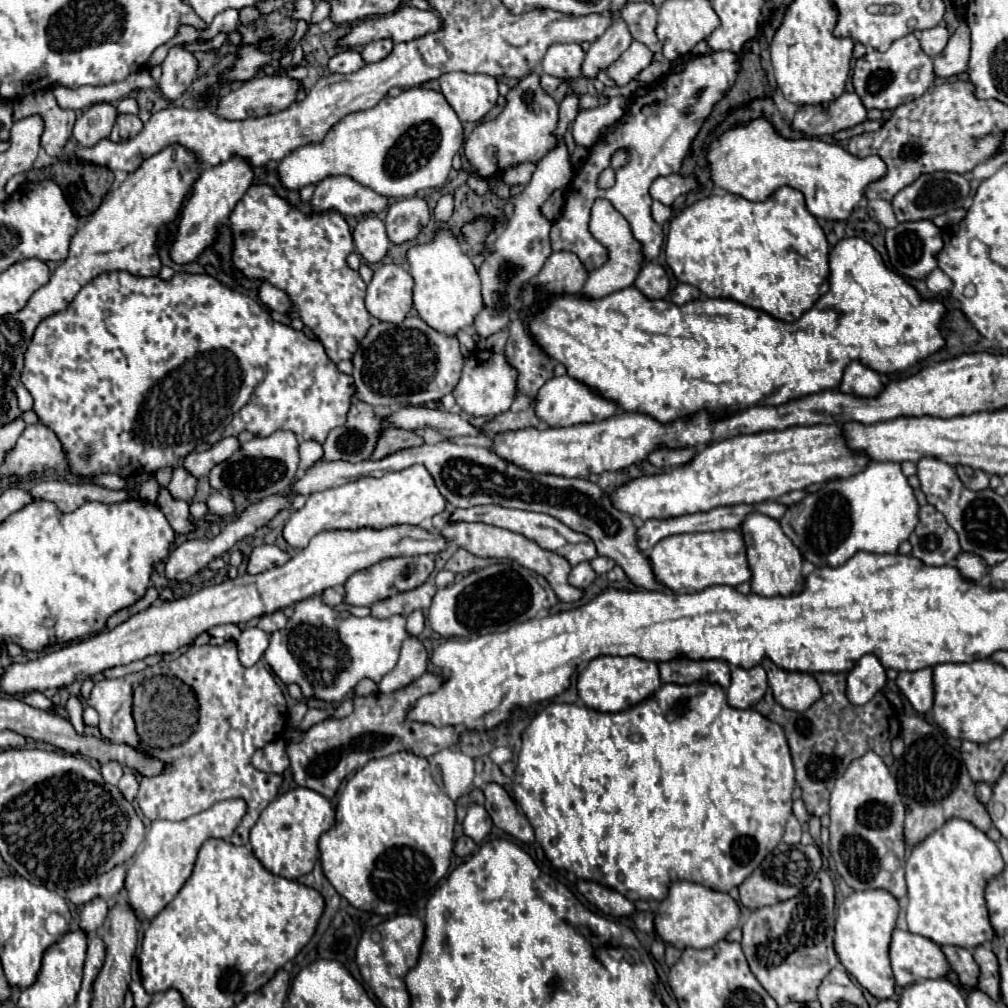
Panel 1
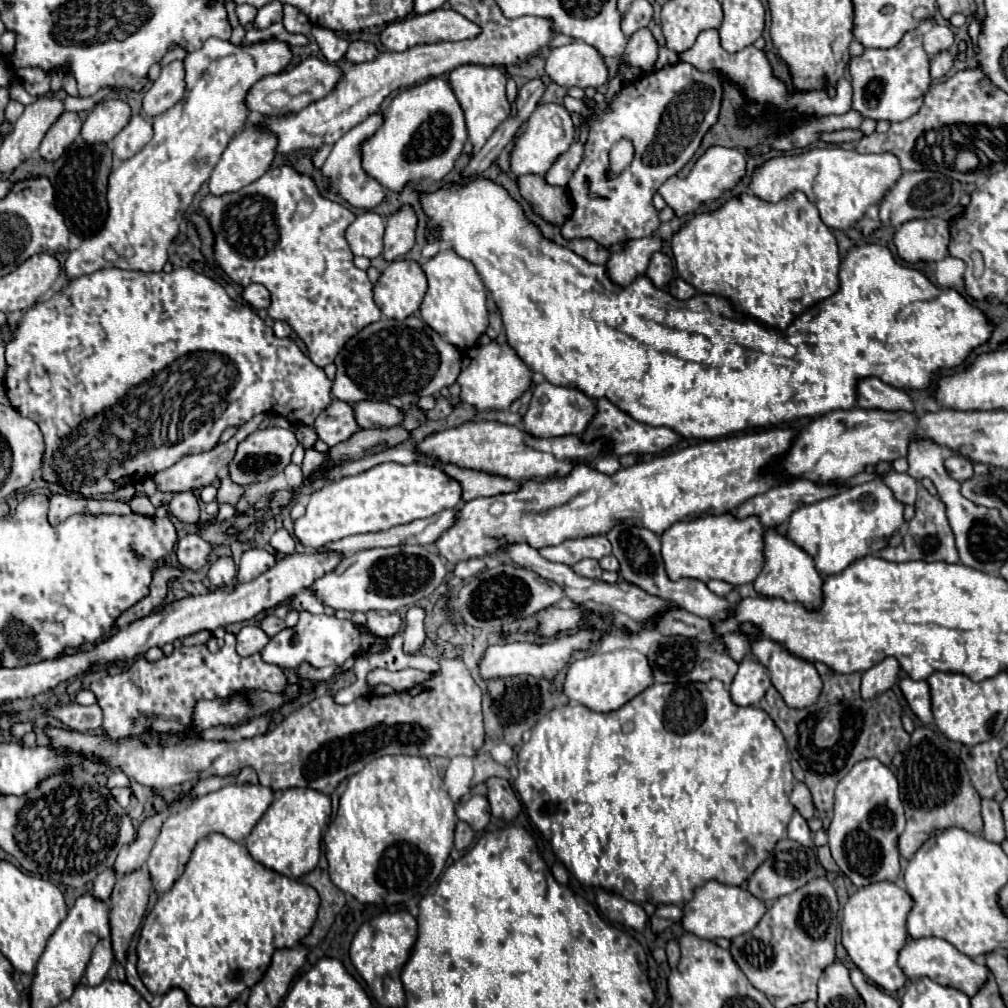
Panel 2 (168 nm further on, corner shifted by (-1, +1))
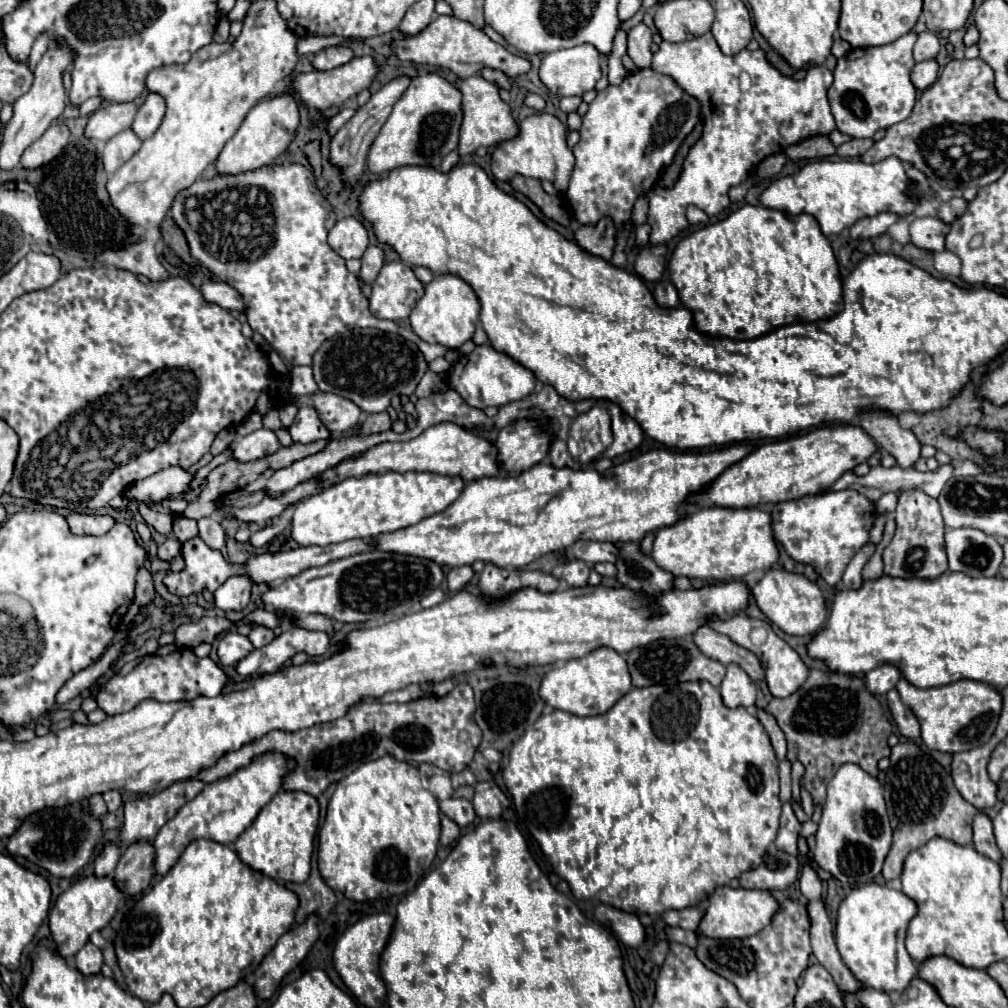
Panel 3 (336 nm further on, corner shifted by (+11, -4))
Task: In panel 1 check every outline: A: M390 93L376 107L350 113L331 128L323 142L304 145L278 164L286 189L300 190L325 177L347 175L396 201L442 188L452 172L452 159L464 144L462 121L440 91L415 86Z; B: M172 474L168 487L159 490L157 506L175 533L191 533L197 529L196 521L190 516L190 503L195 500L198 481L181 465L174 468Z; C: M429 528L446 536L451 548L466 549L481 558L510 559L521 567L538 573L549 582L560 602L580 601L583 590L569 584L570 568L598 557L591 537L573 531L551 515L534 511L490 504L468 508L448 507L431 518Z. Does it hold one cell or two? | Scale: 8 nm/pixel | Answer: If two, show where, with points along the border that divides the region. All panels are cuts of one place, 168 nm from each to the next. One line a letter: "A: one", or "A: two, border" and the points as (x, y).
A: one
B: two, border (166, 488), (174, 498), (185, 500), (189, 504)
C: two, border (452, 508), (451, 520), (484, 522), (519, 532), (562, 556), (570, 567)

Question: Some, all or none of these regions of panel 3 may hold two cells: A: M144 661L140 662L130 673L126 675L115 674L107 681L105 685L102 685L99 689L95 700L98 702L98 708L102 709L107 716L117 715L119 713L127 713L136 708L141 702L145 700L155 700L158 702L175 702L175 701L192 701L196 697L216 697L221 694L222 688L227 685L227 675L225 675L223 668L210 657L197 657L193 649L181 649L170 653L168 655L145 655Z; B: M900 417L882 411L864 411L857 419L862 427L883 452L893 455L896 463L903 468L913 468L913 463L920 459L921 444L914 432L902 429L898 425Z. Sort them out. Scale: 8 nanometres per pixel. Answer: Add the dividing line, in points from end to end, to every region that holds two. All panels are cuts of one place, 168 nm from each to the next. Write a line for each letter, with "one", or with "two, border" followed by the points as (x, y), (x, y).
A: one
B: one

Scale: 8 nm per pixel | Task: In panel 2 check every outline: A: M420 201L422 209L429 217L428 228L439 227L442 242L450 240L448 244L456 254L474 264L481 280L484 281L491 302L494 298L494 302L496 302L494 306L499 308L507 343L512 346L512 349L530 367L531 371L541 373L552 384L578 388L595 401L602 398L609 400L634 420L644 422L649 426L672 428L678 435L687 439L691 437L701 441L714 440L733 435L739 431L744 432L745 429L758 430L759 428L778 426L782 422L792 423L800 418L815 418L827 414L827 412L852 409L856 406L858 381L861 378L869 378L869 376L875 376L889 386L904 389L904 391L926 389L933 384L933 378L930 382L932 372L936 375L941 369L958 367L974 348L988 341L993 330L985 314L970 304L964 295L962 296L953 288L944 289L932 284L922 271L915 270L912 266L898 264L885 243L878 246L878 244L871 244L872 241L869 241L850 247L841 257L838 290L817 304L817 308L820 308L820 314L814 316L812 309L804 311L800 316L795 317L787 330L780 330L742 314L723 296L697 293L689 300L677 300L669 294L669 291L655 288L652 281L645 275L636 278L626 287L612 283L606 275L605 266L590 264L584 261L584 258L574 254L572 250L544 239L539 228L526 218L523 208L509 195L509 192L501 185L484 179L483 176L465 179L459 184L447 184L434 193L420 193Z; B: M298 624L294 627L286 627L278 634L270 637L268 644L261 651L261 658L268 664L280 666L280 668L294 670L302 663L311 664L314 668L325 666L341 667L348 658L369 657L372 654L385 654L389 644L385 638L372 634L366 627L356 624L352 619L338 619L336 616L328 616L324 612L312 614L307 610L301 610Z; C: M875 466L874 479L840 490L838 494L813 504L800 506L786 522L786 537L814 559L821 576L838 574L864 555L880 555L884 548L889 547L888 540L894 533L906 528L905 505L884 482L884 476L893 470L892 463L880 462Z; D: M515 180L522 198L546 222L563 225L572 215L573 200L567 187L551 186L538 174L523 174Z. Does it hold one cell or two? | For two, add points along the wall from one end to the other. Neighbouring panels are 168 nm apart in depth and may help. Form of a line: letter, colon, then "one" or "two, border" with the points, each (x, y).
A: one
B: one
C: one
D: one

